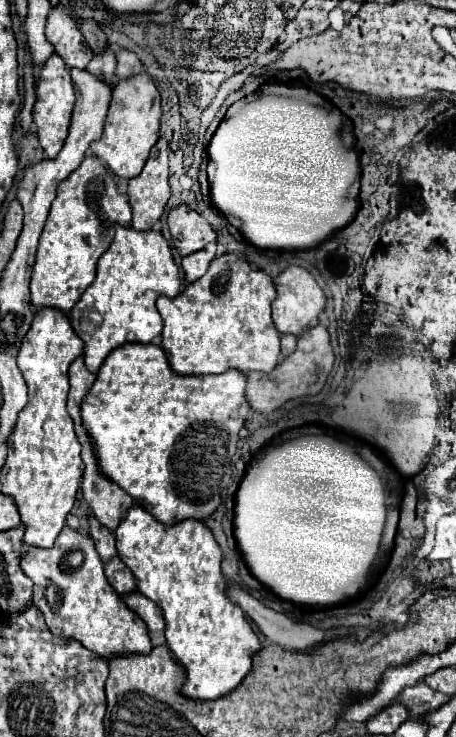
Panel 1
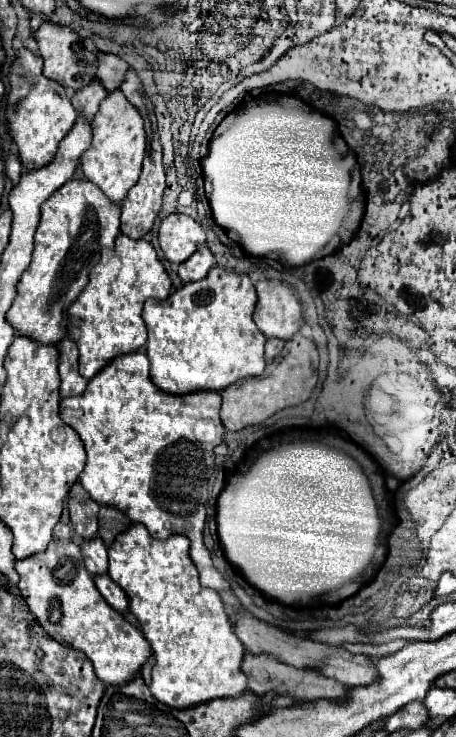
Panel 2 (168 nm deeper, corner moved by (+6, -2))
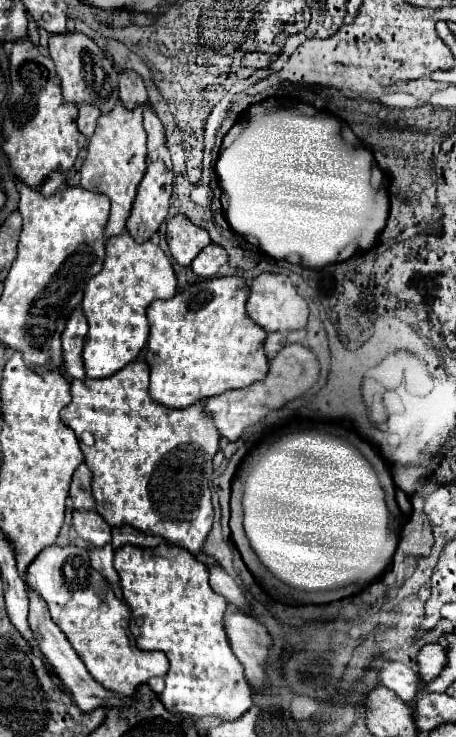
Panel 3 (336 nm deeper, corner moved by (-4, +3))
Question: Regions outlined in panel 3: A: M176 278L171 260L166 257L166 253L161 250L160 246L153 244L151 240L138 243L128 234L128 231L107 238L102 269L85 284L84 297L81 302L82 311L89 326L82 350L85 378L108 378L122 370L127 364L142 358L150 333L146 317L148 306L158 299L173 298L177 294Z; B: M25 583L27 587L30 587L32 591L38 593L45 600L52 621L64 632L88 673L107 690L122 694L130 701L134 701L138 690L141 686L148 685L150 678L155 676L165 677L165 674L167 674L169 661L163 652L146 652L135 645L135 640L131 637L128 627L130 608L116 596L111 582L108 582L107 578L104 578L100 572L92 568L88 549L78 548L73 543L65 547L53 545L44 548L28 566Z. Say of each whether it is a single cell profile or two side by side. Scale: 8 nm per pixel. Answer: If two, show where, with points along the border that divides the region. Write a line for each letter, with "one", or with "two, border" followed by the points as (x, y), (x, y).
A: one
B: one

